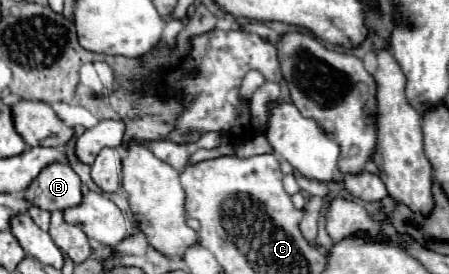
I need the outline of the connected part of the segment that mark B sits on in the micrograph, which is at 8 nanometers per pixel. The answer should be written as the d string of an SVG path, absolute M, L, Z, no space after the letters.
M49 165L23 193L35 207L45 211L63 211L81 205L83 183L69 165Z

